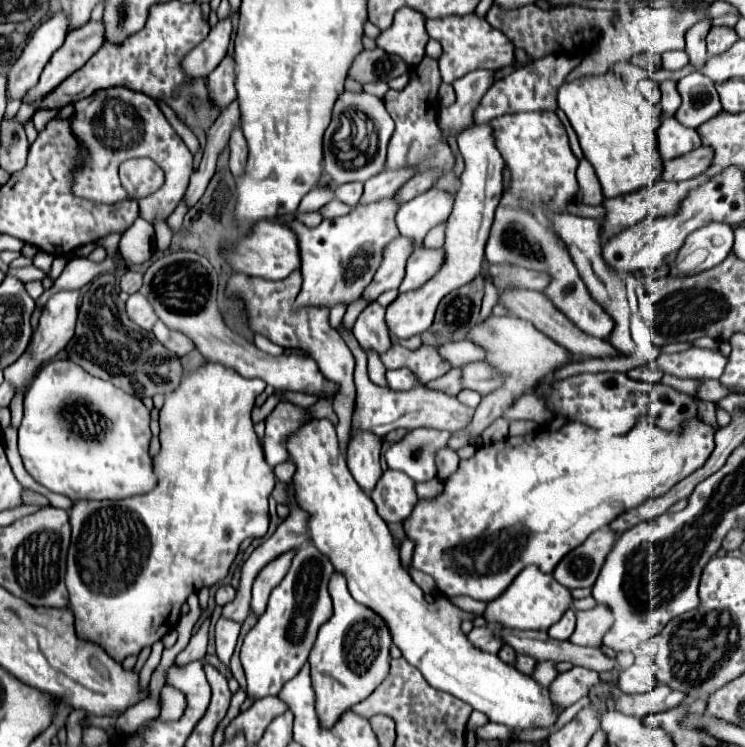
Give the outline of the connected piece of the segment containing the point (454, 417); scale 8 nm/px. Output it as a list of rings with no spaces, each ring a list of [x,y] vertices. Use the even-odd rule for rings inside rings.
[[[339,325],[337,331],[353,351],[355,358],[355,387],[357,387],[357,403],[351,419],[351,433],[357,431],[371,431],[377,437],[385,437],[393,429],[417,429],[417,427],[433,427],[433,429],[447,429],[447,431],[459,431],[467,423],[471,423],[471,417],[475,409],[463,405],[457,397],[451,397],[447,393],[439,393],[437,389],[425,389],[425,387],[413,387],[409,391],[391,391],[387,387],[375,385],[367,375],[367,355],[361,353],[361,347],[357,345],[352,331],[345,331],[343,325]]]

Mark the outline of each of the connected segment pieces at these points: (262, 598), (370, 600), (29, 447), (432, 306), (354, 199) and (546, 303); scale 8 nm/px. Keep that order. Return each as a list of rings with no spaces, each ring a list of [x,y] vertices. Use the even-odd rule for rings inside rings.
[[[295,551],[283,553],[281,557],[277,557],[275,561],[271,561],[267,567],[263,567],[263,571],[257,575],[255,583],[253,583],[253,599],[251,599],[251,613],[255,617],[259,617],[265,611],[269,593],[273,591],[273,587],[279,585],[279,581],[283,579],[283,575],[287,573],[289,565],[291,565],[291,557]]]
[[[329,419],[309,421],[309,425],[299,429],[293,437],[285,441],[289,451],[289,461],[295,461],[297,465],[295,477],[291,481],[295,485],[297,503],[301,509],[309,511],[311,515],[309,531],[311,531],[313,543],[319,547],[321,553],[325,553],[331,559],[335,571],[341,571],[347,577],[349,593],[353,595],[353,599],[367,605],[369,609],[373,609],[387,621],[393,635],[393,643],[401,649],[403,657],[413,667],[417,667],[427,679],[427,683],[433,685],[435,689],[453,693],[455,697],[469,703],[475,711],[485,713],[489,721],[501,723],[509,729],[551,729],[563,711],[557,705],[553,705],[549,697],[549,689],[537,683],[533,677],[519,673],[513,665],[503,663],[497,655],[475,649],[471,641],[465,637],[465,633],[461,631],[461,621],[475,619],[473,613],[465,613],[443,595],[437,597],[435,603],[425,601],[423,591],[413,583],[409,573],[405,573],[399,563],[399,553],[393,547],[393,537],[389,533],[387,523],[375,511],[371,497],[363,493],[363,489],[359,489],[357,481],[351,477],[345,463],[345,455],[339,451],[337,443],[339,441],[337,441],[335,425]]]
[[[53,359],[45,367],[41,367],[39,373],[35,375],[23,405],[25,405],[25,415],[19,425],[19,455],[23,459],[27,473],[39,485],[47,487],[53,493],[67,495],[73,501],[125,499],[155,489],[157,477],[153,471],[153,459],[149,455],[151,411],[141,403],[141,399],[131,397],[121,389],[117,389],[115,385],[89,375],[73,361]]]
[[[489,123],[473,125],[471,129],[459,133],[457,145],[465,159],[465,171],[461,175],[461,187],[457,189],[453,211],[445,223],[445,245],[443,245],[445,259],[439,273],[435,273],[423,287],[409,293],[401,293],[387,307],[385,317],[387,327],[399,339],[409,339],[413,335],[425,333],[433,325],[439,301],[447,293],[471,283],[483,271],[485,265],[485,243],[489,237],[489,227],[493,223],[493,213],[503,195],[505,161],[495,145],[495,131],[491,129]]]
[[[347,183],[347,185],[337,185],[335,189],[335,197],[351,207],[355,207],[359,203],[363,195],[363,183]]]
[[[507,291],[501,295],[499,303],[503,303],[507,309],[511,309],[517,317],[531,321],[541,333],[545,333],[547,337],[551,337],[557,345],[565,347],[567,351],[573,353],[581,353],[587,357],[605,357],[605,355],[617,355],[617,351],[605,341],[605,339],[597,339],[591,335],[585,335],[581,329],[577,329],[547,297],[543,297],[543,293],[539,291]]]

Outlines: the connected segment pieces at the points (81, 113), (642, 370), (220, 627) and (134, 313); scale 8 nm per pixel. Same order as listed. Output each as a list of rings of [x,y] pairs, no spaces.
[[[111,87],[93,93],[89,99],[77,101],[73,125],[73,131],[91,153],[85,169],[75,173],[75,195],[99,203],[119,203],[129,199],[119,181],[119,165],[133,157],[149,157],[165,171],[165,183],[155,195],[139,199],[141,217],[153,221],[155,217],[169,217],[173,213],[187,191],[189,177],[193,173],[193,155],[165,119],[165,115],[159,111],[155,99],[127,87]]]
[[[643,365],[643,367],[635,367],[631,371],[627,371],[627,375],[631,379],[641,379],[641,381],[647,381],[647,383],[659,383],[663,373],[659,369],[653,369],[649,365]]]
[[[221,617],[215,625],[215,646],[219,661],[227,667],[229,659],[233,655],[237,640],[241,631],[241,623],[227,621],[227,617]]]
[[[133,293],[127,299],[127,317],[145,331],[151,331],[151,327],[157,321],[157,315],[153,313],[153,307],[149,305],[149,301],[141,293]]]

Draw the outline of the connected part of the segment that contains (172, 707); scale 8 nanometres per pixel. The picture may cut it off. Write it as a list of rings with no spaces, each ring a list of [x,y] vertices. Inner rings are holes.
[[[165,685],[161,689],[161,713],[157,719],[177,721],[183,715],[183,709],[185,709],[185,697],[173,685]]]

